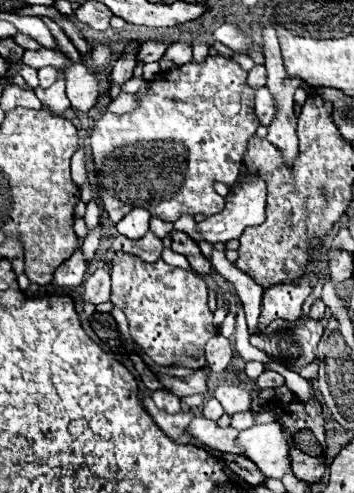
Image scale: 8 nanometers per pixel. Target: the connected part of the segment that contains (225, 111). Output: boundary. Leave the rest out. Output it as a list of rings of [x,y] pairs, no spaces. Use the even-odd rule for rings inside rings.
[[[206,56],[206,60],[202,64],[196,62],[188,62],[184,66],[166,70],[166,72],[158,72],[158,78],[152,78],[148,82],[148,90],[146,94],[140,98],[140,104],[134,112],[130,114],[110,114],[106,112],[96,126],[92,128],[92,158],[94,158],[94,166],[96,166],[96,176],[98,176],[98,184],[100,184],[100,202],[104,206],[104,210],[108,212],[110,220],[116,224],[122,220],[124,214],[128,214],[132,208],[144,208],[148,210],[152,216],[158,216],[166,222],[174,222],[178,220],[182,214],[218,214],[224,208],[224,198],[216,194],[214,190],[214,182],[224,182],[228,188],[236,182],[236,178],[240,176],[240,166],[242,166],[242,158],[246,152],[246,144],[248,140],[256,134],[256,128],[260,126],[260,120],[256,120],[256,114],[252,112],[252,100],[254,100],[254,90],[246,84],[246,76],[248,72],[240,68],[240,64],[236,64],[236,60],[232,58],[224,58],[224,56]]]

